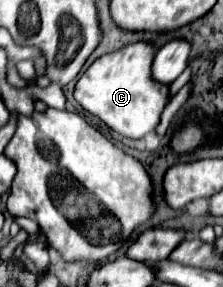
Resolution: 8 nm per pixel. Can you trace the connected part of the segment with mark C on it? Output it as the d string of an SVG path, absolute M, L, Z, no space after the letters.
M140 40L96 58L76 82L76 102L126 138L144 138L148 132L154 132L160 124L162 110L170 102L170 86L158 84L152 78L152 60L156 52L156 44Z

